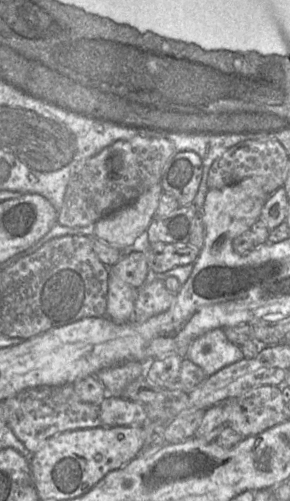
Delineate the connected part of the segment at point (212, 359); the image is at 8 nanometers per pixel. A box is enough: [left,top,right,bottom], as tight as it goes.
[185,328,244,377]

